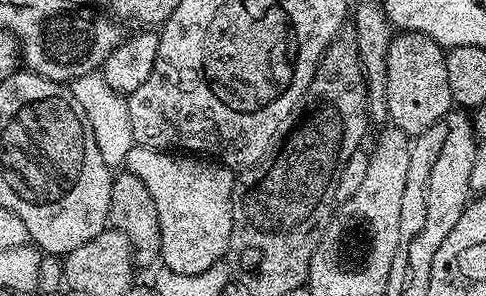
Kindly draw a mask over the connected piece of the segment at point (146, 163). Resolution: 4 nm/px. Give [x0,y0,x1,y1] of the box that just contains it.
[126,144,236,275]

